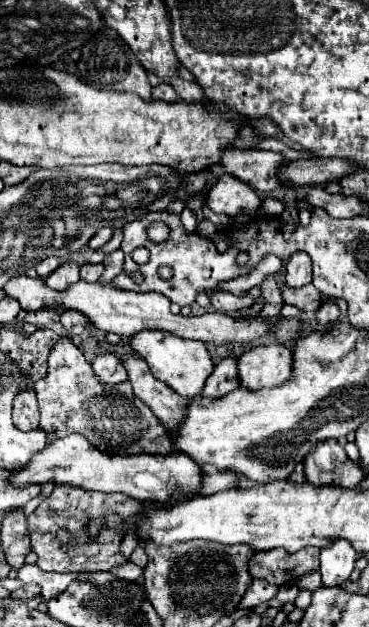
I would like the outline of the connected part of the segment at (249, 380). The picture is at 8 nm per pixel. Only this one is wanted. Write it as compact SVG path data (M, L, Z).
M281 343L259 345L239 357L239 379L245 389L277 387L293 373L293 353Z

